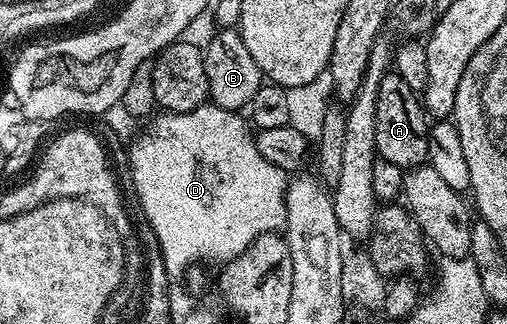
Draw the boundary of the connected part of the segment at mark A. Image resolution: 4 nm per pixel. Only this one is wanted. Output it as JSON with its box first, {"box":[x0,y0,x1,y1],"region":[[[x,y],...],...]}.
{"box":[375,74,432,170],"region":[[[389,74],[381,78],[377,94],[377,142],[375,151],[378,159],[393,162],[393,166],[410,170],[428,163],[432,155],[429,150],[427,130],[429,117],[421,103],[420,97],[405,82],[405,78]]]}

